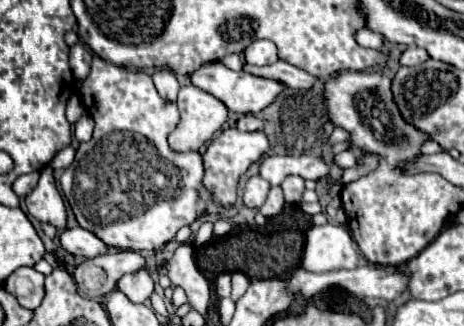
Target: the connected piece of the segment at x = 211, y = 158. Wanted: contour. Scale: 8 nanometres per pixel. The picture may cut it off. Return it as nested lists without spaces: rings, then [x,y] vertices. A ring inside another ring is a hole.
[[[225,129],[219,137],[215,137],[207,151],[203,153],[203,167],[205,167],[205,175],[203,175],[203,185],[205,189],[209,189],[211,199],[225,207],[231,209],[235,205],[237,199],[237,183],[241,179],[241,175],[255,163],[261,159],[263,153],[267,153],[269,149],[269,141],[265,137],[263,131],[239,131],[239,129]]]

